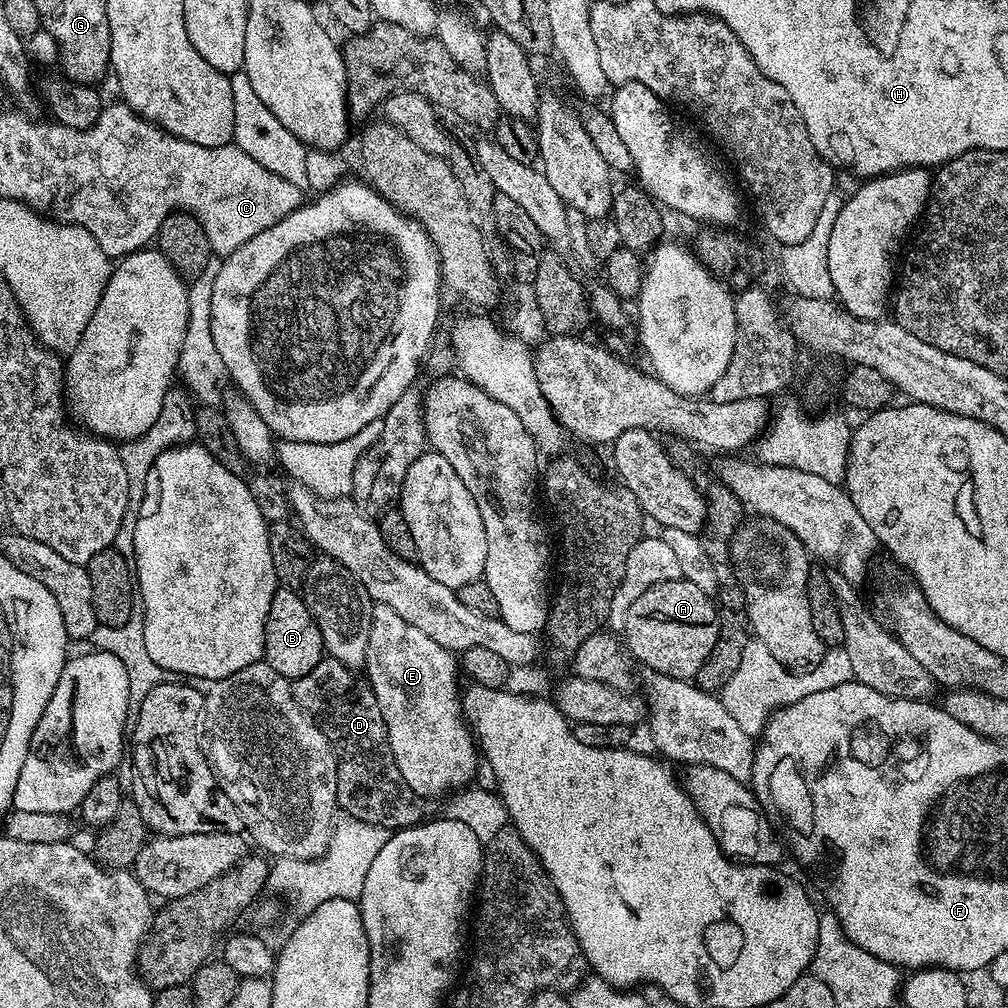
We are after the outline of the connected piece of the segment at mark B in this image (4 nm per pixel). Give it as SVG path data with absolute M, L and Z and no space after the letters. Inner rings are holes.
M288 586L277 587L274 598L270 602L270 614L266 618L266 630L264 631L264 660L278 670L290 682L295 682L314 666L318 666L320 660L325 659L322 634L306 606L303 595L299 591Z

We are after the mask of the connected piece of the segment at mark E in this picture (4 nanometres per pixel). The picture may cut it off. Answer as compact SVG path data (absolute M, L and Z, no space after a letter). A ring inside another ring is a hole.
M373 603L370 622L370 642L366 642L366 658L363 669L368 672L366 683L378 698L378 710L382 710L382 722L386 722L386 734L398 774L421 798L440 796L443 792L455 793L471 785L476 778L482 756L478 751L476 737L464 718L462 707L462 688L456 685L458 660L453 653L447 652L434 638L422 634L418 626L410 626L406 618L396 614L390 606Z

